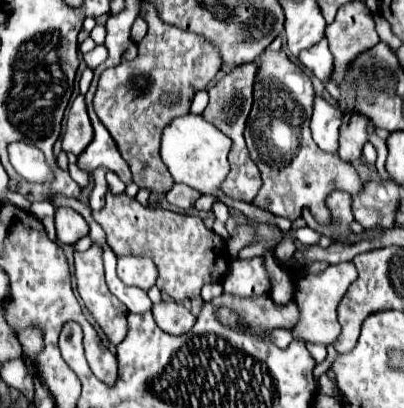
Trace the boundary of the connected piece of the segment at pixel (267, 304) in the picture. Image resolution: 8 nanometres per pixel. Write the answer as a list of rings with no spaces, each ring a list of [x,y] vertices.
[[[222,293],[216,299],[216,307],[220,305],[228,305],[230,309],[236,309],[246,319],[246,323],[254,327],[292,329],[299,320],[299,310],[294,301],[286,305],[276,305],[270,295],[242,299],[230,293]]]

